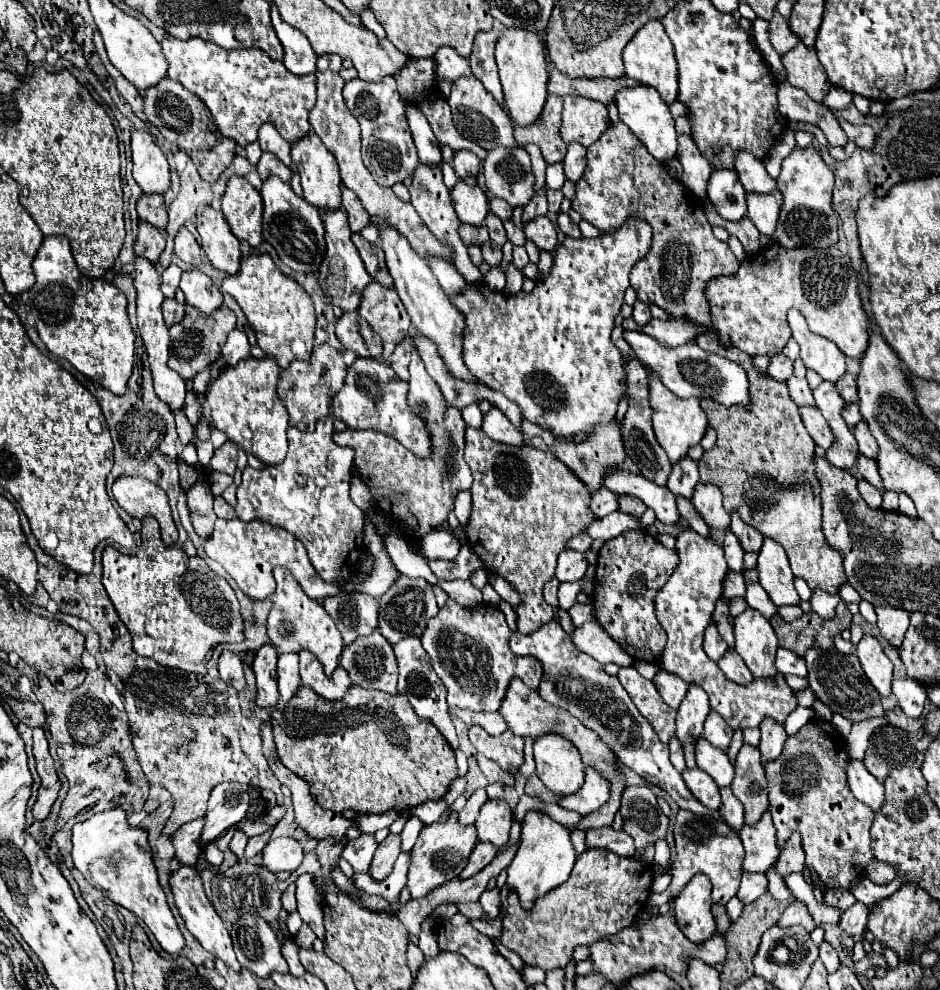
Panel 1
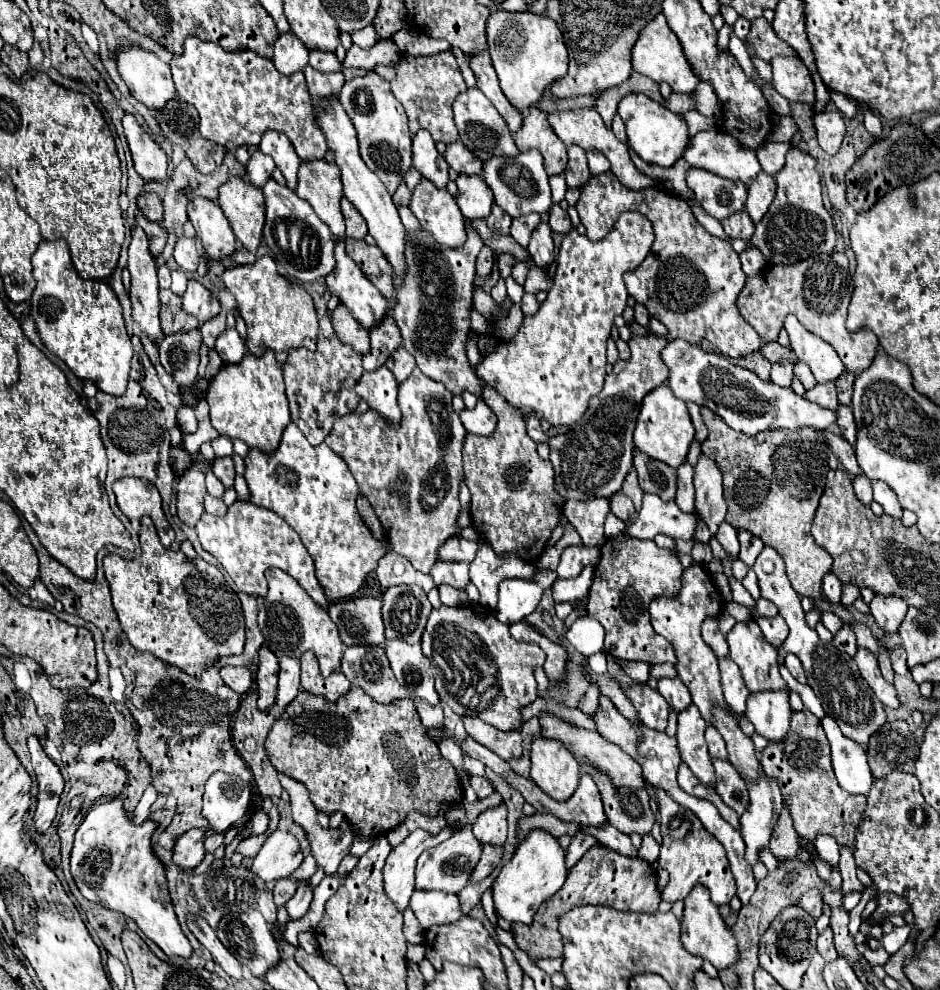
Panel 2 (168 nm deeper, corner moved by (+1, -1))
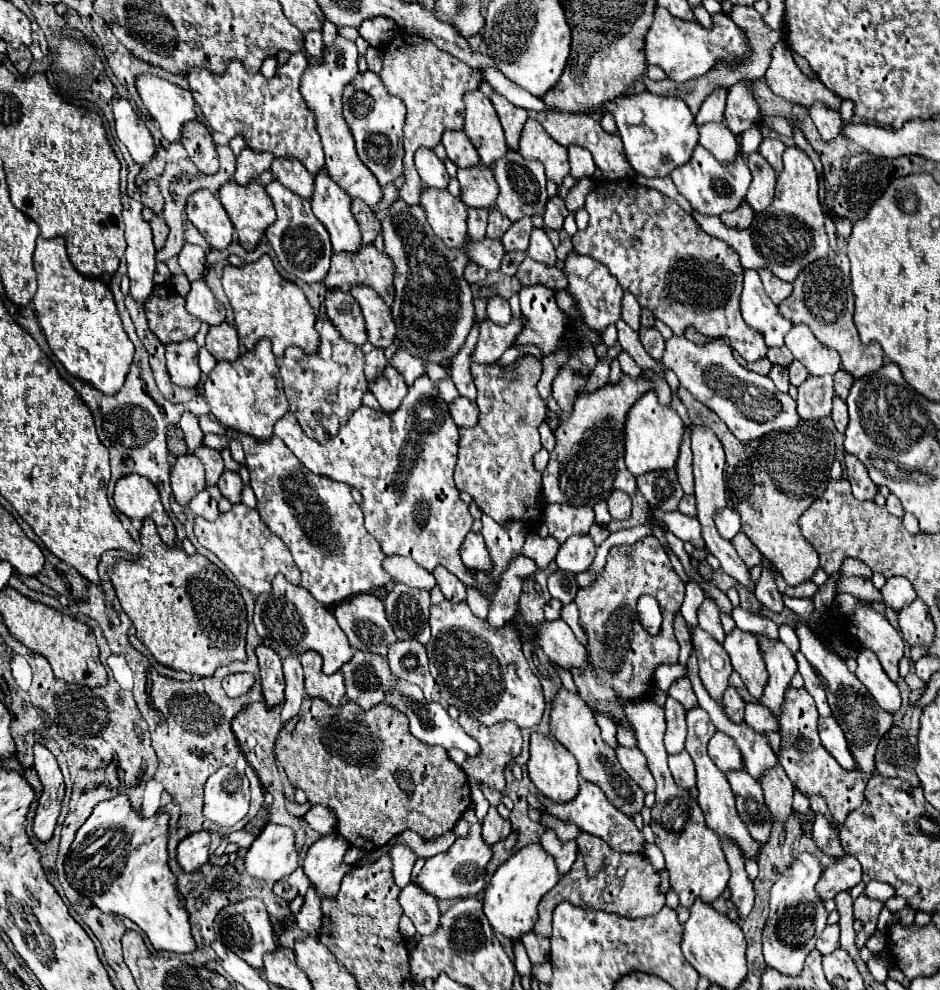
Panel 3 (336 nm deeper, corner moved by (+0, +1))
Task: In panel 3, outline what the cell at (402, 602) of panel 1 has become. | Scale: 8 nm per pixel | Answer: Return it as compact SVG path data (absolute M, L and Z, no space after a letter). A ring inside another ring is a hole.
M395 584L383 602L387 620L399 640L413 638L421 644L429 642L429 592Z

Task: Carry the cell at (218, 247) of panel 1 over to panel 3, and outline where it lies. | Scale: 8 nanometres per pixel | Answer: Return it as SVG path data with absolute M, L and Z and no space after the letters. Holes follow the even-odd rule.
M197 190L187 198L187 218L211 248L227 248L233 240L233 224L221 202L209 190Z

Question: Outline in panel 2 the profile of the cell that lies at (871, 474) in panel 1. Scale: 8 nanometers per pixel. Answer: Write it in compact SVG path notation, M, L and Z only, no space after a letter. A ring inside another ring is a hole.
M872 482L872 490L874 490L874 500L884 508L884 514L892 516L892 518L900 518L902 516L902 506L898 504L898 498L894 496L894 492L890 490L888 484Z

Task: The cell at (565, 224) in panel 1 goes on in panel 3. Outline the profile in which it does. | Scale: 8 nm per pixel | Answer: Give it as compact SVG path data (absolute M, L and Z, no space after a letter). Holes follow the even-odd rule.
M559 196L551 198L551 200L547 202L545 214L543 214L543 218L545 218L545 228L561 230L561 228L563 228L563 220L565 220L567 214L569 214L569 212L567 212L567 208L565 208L565 202L563 202Z

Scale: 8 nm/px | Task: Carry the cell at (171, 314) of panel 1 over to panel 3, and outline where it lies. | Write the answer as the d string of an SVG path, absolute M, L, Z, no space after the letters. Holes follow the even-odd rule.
M155 286L153 296L145 302L145 314L151 332L163 344L191 340L201 326L201 320L185 310L185 300L173 286Z

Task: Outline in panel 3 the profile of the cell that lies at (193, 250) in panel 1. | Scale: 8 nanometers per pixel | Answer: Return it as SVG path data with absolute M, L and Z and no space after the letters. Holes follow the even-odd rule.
M185 244L179 254L179 266L183 274L193 280L203 280L207 276L207 264L205 264L205 252L201 246Z

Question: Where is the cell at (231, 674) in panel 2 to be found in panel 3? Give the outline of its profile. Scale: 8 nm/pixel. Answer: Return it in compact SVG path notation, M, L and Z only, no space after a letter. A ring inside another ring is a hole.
M237 672L237 674L225 676L223 688L225 688L225 692L227 692L229 698L237 698L237 696L243 696L253 686L253 682L255 682L253 674L249 674L249 672Z

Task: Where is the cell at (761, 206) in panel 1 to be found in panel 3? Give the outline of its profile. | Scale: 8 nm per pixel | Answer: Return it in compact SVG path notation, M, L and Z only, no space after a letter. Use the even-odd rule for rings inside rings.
M753 152L749 156L747 164L749 164L749 170L753 174L753 182L751 182L751 188L747 192L747 204L759 214L773 202L775 172L759 152Z

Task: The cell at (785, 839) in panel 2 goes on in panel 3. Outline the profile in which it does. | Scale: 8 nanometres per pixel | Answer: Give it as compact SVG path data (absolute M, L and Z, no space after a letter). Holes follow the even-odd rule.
M775 766L763 776L763 794L767 810L771 812L773 820L787 822L787 818L793 814L793 784L787 778L785 770L781 766Z

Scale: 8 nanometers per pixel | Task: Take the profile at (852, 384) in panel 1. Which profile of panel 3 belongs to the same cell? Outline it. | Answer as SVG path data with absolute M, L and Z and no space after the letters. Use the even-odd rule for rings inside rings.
M839 370L837 374L835 374L835 392L845 400L847 398L847 394L849 394L849 388L851 388L851 384L853 384L853 376L851 374L847 374L845 370Z

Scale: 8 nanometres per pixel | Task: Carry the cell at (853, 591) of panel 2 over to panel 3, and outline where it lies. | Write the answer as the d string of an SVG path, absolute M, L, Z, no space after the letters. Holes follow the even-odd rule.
M847 558L847 560L843 562L839 574L845 576L845 578L847 578L847 576L859 576L859 578L865 578L865 580L871 580L871 576L873 576L871 568L869 568L867 564L863 564L861 560L857 560L857 558Z

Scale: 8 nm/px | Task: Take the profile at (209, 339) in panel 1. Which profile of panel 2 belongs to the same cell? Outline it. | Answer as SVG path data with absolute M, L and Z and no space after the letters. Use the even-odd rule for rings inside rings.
M200 330L178 332L160 342L160 364L182 386L192 386L198 380L200 342Z

